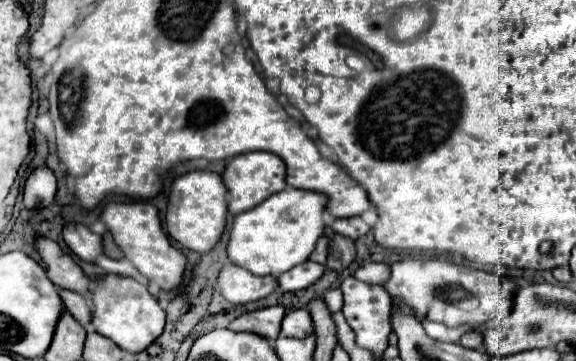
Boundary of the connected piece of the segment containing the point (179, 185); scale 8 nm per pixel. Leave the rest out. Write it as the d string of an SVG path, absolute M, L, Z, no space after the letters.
M194 170L174 180L168 198L166 228L170 236L184 248L200 254L210 252L226 228L226 214L228 214L228 190L220 174L210 170Z

